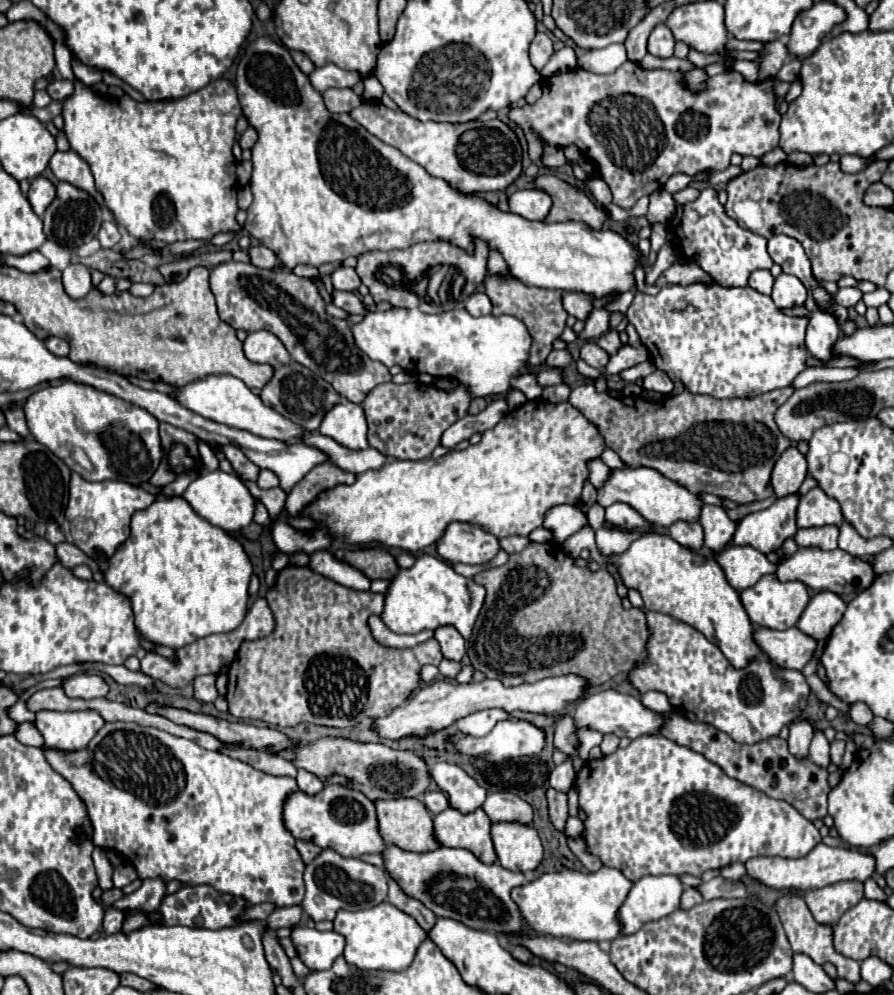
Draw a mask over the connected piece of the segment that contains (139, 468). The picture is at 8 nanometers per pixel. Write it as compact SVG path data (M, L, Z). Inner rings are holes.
M69 380L33 392L23 410L33 438L45 444L55 456L65 460L73 472L79 472L87 480L101 482L113 478L137 486L139 482L147 482L159 466L161 440L157 432L157 418L119 396ZM73 448L81 448L85 452L91 468L83 468L73 460Z

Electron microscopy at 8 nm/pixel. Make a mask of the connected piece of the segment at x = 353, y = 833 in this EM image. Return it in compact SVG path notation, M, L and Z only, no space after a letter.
M327 784L317 796L307 796L305 792L289 796L289 804L285 804L285 826L295 838L315 842L321 848L331 846L341 856L377 854L387 848L387 842L379 832L375 804L365 794L337 784Z

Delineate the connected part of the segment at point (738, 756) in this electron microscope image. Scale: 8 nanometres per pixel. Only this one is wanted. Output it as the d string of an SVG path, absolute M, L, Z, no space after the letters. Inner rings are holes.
M669 712L669 716L673 716L673 728L665 732L665 738L703 754L707 760L717 764L727 776L741 780L743 784L749 784L771 798L793 804L809 820L823 818L827 814L827 792L829 792L827 770L813 764L809 758L795 758L787 748L787 740L779 736L771 736L767 740L749 746L731 740L725 732L709 724L691 722L675 712Z

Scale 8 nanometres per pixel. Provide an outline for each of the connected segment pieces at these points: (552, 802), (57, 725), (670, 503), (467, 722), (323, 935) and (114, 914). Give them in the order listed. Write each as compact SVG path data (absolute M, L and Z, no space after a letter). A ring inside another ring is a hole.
M547 788L547 800L549 800L549 816L551 816L551 822L557 830L563 832L563 826L565 826L565 820L567 820L567 794L565 792L559 792L555 788Z
M41 710L35 714L35 726L43 734L45 744L55 746L55 748L63 748L63 750L85 748L103 724L105 724L105 720L101 718L101 714L97 710L67 710L67 712Z
M625 466L623 470L611 470L611 478L597 492L597 502L605 508L615 502L625 502L633 506L645 520L663 528L669 528L677 520L697 522L703 508L703 500L699 494L689 492L681 484L665 478L661 472L653 468L629 468L629 466Z
M491 708L491 710L479 710L479 712L473 712L461 720L455 722L457 730L459 732L465 732L465 734L471 734L471 736L485 736L499 720L505 720L505 718L525 718L523 712L515 712L515 714L507 714L505 710L499 710L499 708Z
M295 928L293 944L303 964L311 970L329 970L333 962L343 954L345 938L337 932L319 932L315 928Z
M107 906L105 908L105 920L103 920L103 928L105 928L105 934L115 934L121 930L121 924L123 924L123 918L125 914L117 908L111 908Z

